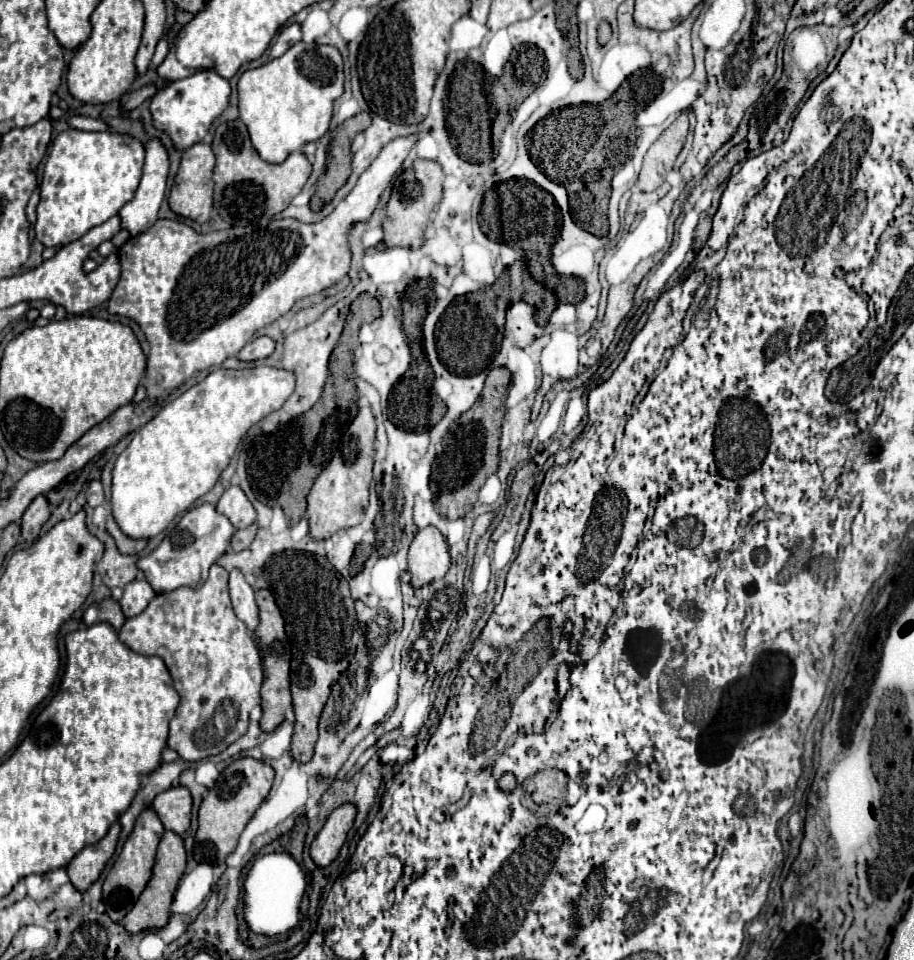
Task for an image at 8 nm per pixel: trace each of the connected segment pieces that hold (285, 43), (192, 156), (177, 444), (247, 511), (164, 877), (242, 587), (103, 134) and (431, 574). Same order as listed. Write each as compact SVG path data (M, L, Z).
M289 25L289 27L283 27L275 45L271 47L271 53L269 53L269 59L275 59L275 57L281 57L289 47L293 47L295 43L301 41L301 25Z
M207 143L191 145L183 153L181 165L179 165L179 171L175 175L171 195L169 195L169 205L175 213L189 217L197 223L209 221L211 209L213 209L213 167L215 167L215 155L213 155L211 145L207 145Z
M275 367L253 369L217 369L201 383L181 393L175 401L161 407L161 411L135 431L127 449L117 457L113 467L113 517L119 529L133 539L149 539L159 535L179 513L187 511L201 495L209 493L223 469L229 465L241 437L271 411L277 411L293 393L295 377L291 371Z
M239 485L225 489L217 503L217 511L225 515L235 529L245 529L255 521L255 509Z
M167 831L159 843L157 861L153 867L153 877L151 877L147 889L141 893L141 897L137 899L133 909L121 921L121 925L125 927L127 933L139 933L145 929L159 929L159 927L167 925L169 915L171 915L171 901L173 901L175 889L177 889L177 883L185 871L185 863L187 863L187 855L185 855L183 839L177 833Z
M233 569L229 575L229 595L233 601L235 615L245 623L249 633L253 633L259 625L259 609L257 609L257 601L255 601L255 591L245 581L245 577L239 569Z
M67 129L59 133L49 149L49 157L43 169L41 179L41 201L37 205L37 223L35 223L35 237L45 247L59 247L67 245L71 241L77 241L83 237L89 229L105 223L113 215L121 211L125 203L133 199L133 193L137 191L141 169L143 169L143 157L145 149L139 139L133 135L123 133L111 133L111 131L77 131Z
M437 527L421 529L409 549L411 585L423 587L435 579L443 579L451 567L449 545Z

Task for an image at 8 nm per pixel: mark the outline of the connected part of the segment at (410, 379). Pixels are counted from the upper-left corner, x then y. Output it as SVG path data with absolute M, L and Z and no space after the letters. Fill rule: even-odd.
M413 345L413 365L389 395L389 421L403 431L429 431L445 415L445 403L433 393L433 371L423 355L423 349Z

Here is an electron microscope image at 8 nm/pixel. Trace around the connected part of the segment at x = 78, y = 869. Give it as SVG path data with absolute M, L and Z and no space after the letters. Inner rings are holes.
M115 823L109 833L95 845L85 847L69 865L67 865L67 875L71 885L85 893L101 875L101 871L105 869L107 861L111 859L111 855L115 853L117 847L117 839L121 833L121 825Z

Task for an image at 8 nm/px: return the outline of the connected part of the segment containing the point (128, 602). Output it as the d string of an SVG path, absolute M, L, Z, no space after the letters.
M135 579L125 587L119 603L121 603L125 617L135 617L149 605L153 597L155 597L155 591L147 583L147 579Z

